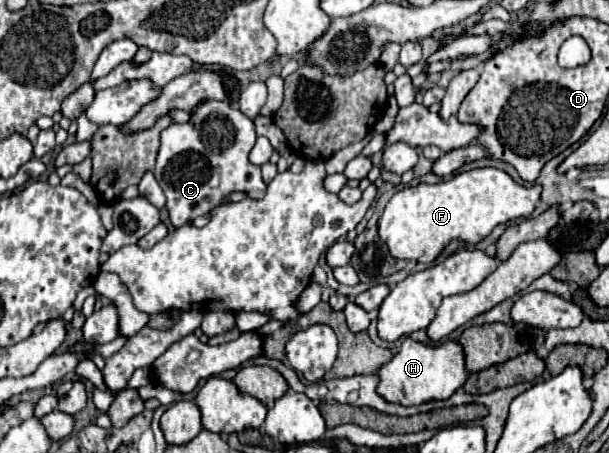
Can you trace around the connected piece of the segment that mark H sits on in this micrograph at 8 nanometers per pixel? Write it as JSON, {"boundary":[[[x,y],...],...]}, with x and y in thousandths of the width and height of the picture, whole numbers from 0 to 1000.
{"boundary":[[[668,744],[655,779],[622,815],[622,872],[642,890],[691,894],[708,881],[737,881],[767,841],[760,766],[750,753],[698,762]]]}

